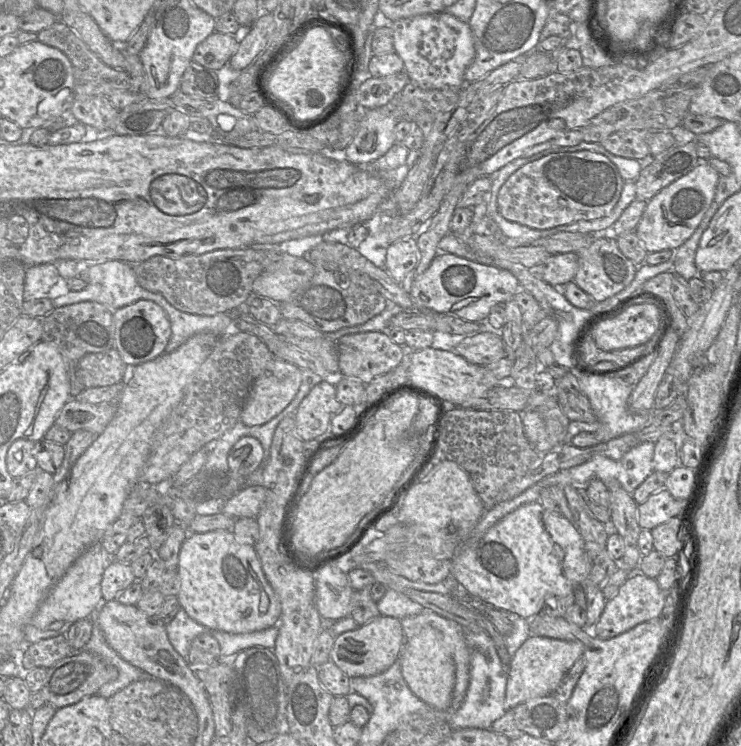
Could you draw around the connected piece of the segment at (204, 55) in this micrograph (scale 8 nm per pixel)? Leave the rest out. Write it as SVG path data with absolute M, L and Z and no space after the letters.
M213 32L196 47L193 61L207 69L219 70L238 51L239 43L228 34Z

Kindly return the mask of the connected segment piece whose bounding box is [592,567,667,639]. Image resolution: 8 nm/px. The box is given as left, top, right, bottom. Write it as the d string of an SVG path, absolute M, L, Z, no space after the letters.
M641 570L630 571L631 575L619 588L614 597L607 600L605 608L592 628L595 636L601 639L610 639L616 637L638 624L658 618L665 605L667 592L663 591L656 579L650 578L642 573Z

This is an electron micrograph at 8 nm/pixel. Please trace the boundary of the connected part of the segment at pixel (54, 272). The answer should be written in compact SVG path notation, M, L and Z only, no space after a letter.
M53 263L26 266L24 301L39 298L40 295L49 292L58 281L59 272Z

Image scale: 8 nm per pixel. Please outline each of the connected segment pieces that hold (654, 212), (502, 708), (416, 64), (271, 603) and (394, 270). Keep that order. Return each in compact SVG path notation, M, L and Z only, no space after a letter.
M701 160L690 173L663 188L647 202L635 232L648 253L676 250L692 236L714 200L719 178L720 174L707 160Z
M465 630L465 640L470 649L469 685L462 704L453 714L449 724L452 730L489 729L492 723L506 712L507 675L497 654L495 643L489 635Z
M444 11L389 24L393 31L394 52L403 60L410 82L425 90L463 87L464 73L475 57L473 34L468 23Z
M226 530L188 532L180 549L177 572L180 579L178 601L197 623L232 634L278 625L281 603L266 579L255 548L239 544L233 533Z
M412 237L391 244L386 251L385 269L391 277L401 283L419 262L419 248Z

